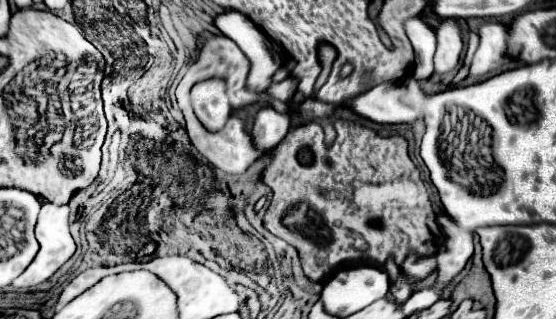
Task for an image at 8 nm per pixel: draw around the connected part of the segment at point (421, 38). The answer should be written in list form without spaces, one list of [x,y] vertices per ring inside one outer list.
[[[414,17],[404,21],[404,31],[406,37],[410,39],[412,47],[414,47],[413,76],[416,81],[428,79],[434,73],[434,49],[436,49],[436,39],[434,39],[434,29],[426,23],[424,17]]]

